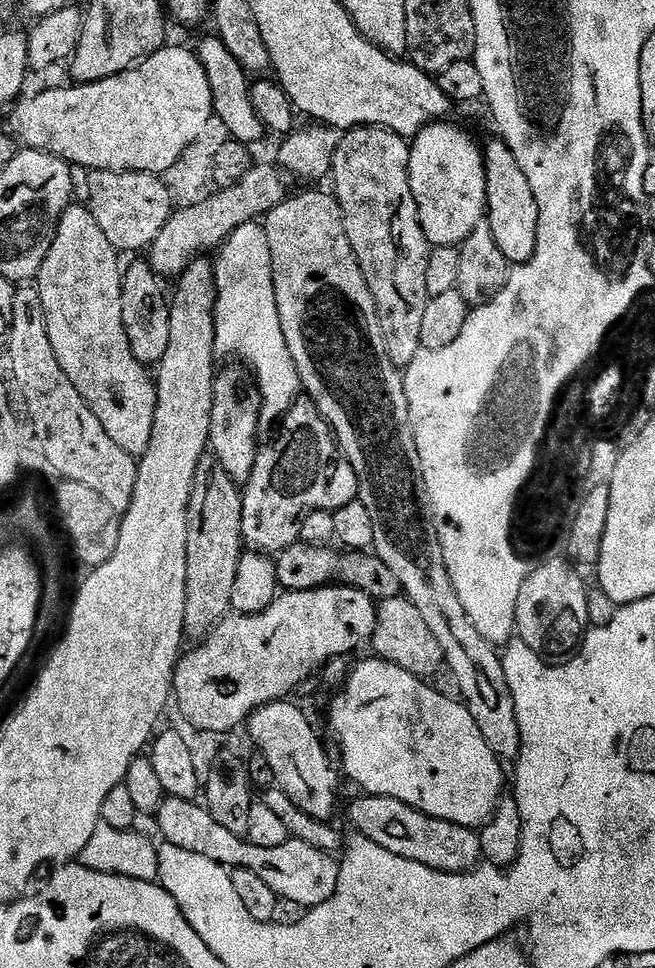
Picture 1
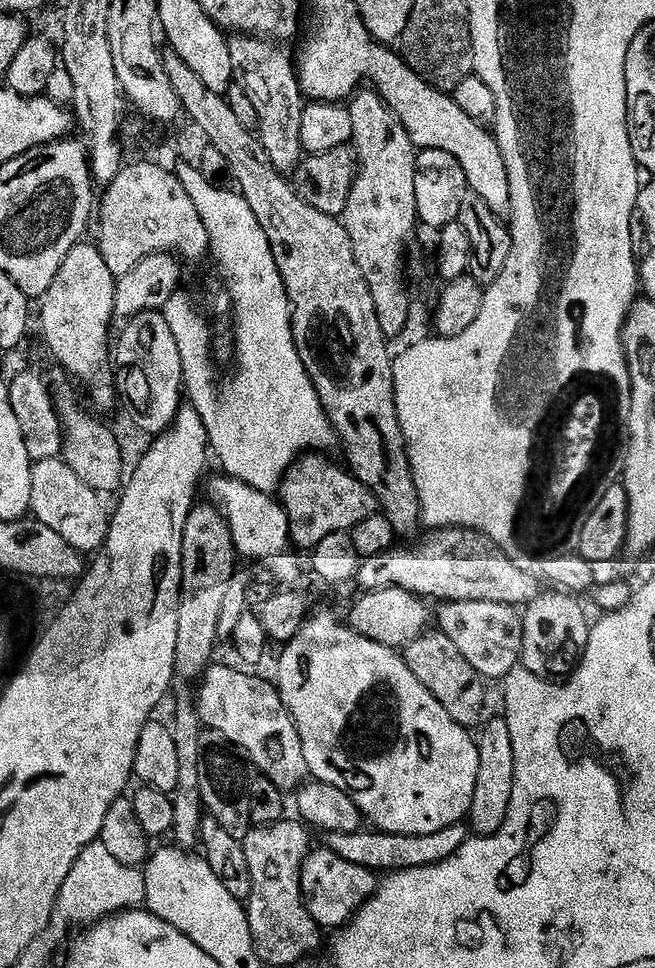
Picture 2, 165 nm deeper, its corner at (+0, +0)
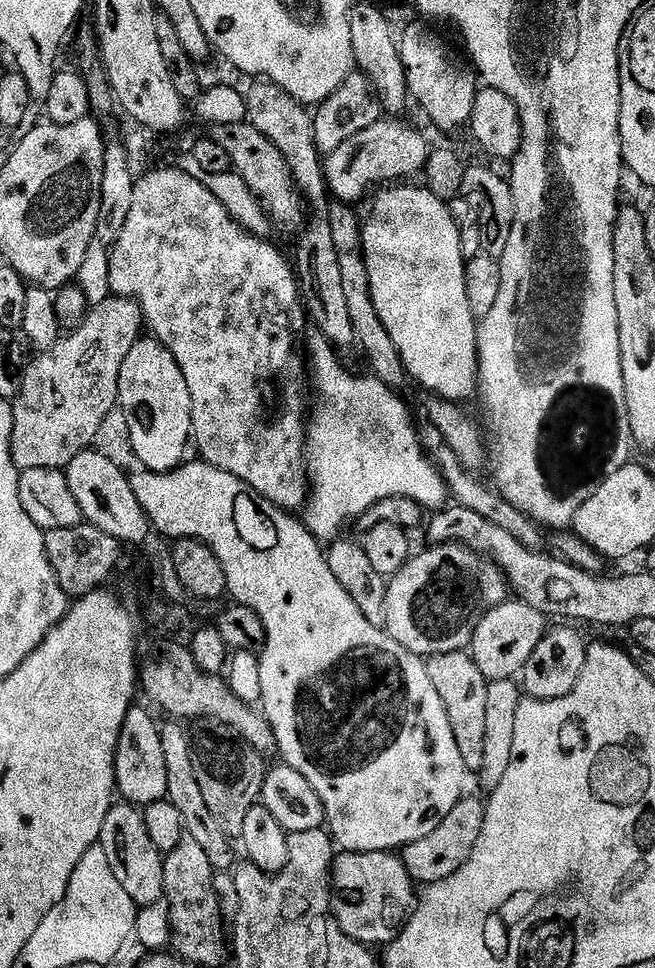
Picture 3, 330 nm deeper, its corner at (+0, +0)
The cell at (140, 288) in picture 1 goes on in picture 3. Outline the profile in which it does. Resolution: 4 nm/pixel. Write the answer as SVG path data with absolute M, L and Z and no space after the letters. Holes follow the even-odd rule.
M141 338L126 354L126 362L122 362L122 374L118 378L119 407L124 407L128 415L128 440L132 443L132 452L141 460L143 467L149 472L173 472L185 463L184 451L190 448L193 439L192 430L192 399L186 386L186 378L182 378L182 370L166 350L154 338Z

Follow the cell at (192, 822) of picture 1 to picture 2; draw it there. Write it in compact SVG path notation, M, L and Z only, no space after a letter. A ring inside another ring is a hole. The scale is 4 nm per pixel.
M327 846L309 851L300 871L300 889L304 895L304 905L310 910L314 922L321 929L339 930L355 916L364 901L372 899L378 887L377 873L369 868L354 866L354 862L346 862Z

